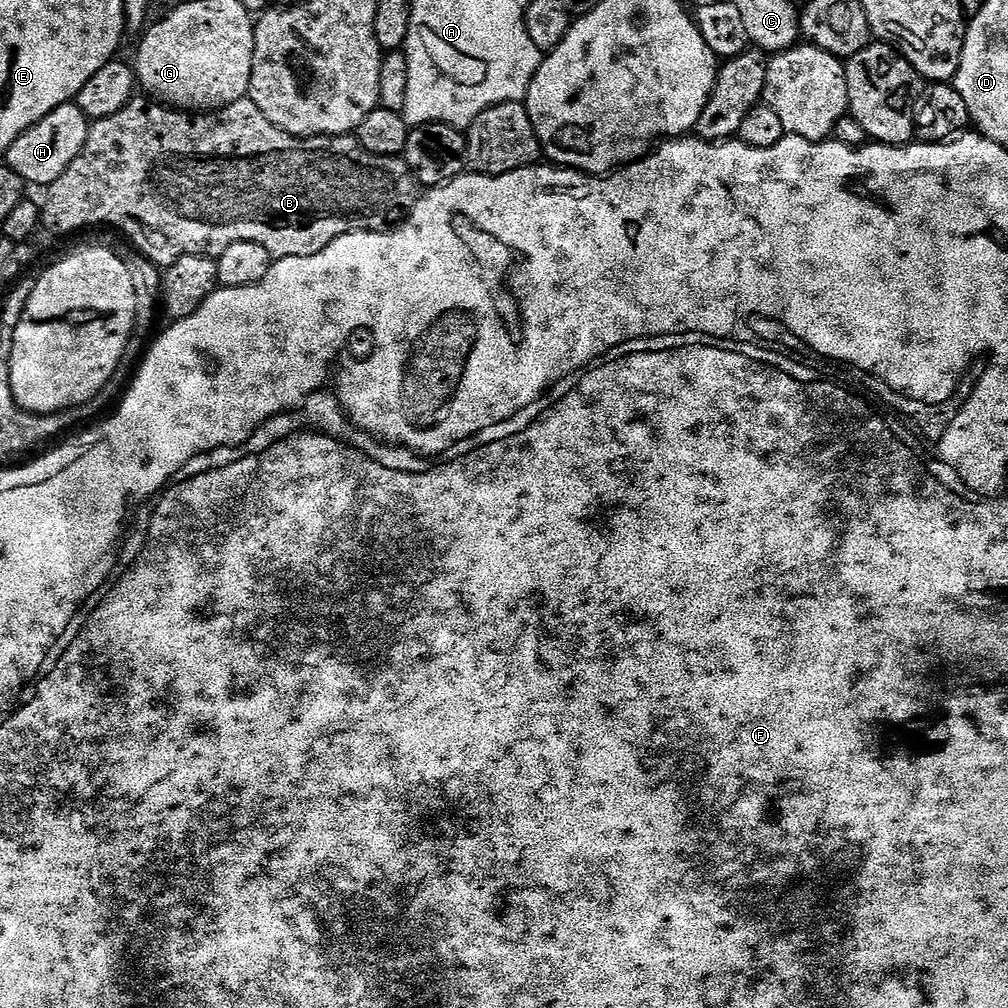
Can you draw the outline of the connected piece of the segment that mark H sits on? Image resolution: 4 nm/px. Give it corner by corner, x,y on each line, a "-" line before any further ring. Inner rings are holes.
73,102
58,106
58,110
46,114
42,122
30,126
30,130
23,132
14,146
10,146
6,157
7,167
13,168
24,179
25,185
53,184
55,180
62,178
62,174
66,174
70,162
74,162
74,158
82,154
88,141
89,127
88,116
77,104

